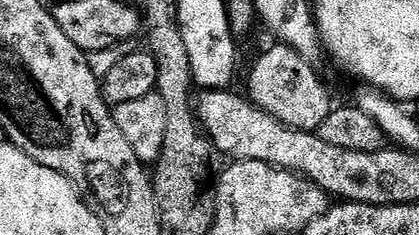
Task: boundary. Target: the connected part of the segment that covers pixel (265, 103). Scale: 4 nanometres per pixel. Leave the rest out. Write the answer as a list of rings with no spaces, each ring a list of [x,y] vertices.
[[[275,46],[257,57],[248,77],[247,98],[290,129],[319,132],[322,121],[330,117],[334,106],[323,77],[312,68],[315,67],[313,60],[302,57],[302,53],[294,53],[289,47]]]

